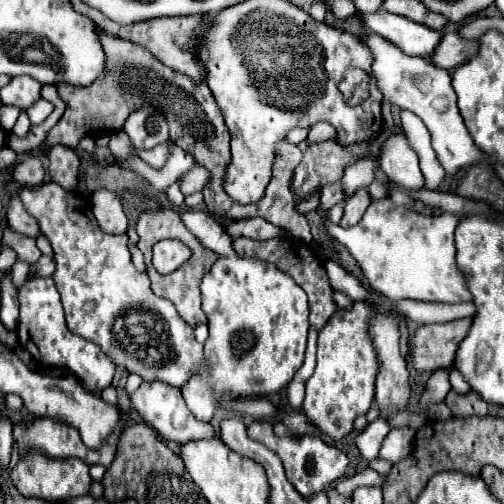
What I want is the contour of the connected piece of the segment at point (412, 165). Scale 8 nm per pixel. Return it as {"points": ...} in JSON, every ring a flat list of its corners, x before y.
{"points":[[404,135,386,139,386,143,382,145,380,167,392,183,408,193,418,193,426,185,418,165,418,155,408,147]]}

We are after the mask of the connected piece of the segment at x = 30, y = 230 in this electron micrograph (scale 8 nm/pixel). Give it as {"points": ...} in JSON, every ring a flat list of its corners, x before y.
{"points":[[12,197,10,199,10,205,6,207,6,217,8,217,10,231,20,233,20,235,28,235,28,237,38,237,40,235,38,223,34,221,34,217,30,217,24,211,20,197]]}

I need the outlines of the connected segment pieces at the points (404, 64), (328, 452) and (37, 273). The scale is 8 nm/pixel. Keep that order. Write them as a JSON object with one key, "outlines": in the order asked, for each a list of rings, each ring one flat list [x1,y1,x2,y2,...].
{"outlines":[[[366,31,364,35,358,35,358,41,362,41,362,45,366,45,374,57,372,75,376,79,376,87,380,89,384,103,412,111,428,127,428,131,432,135,432,149,436,151,440,165,446,169,446,177,436,191,448,193,454,173,466,165,472,165,472,163,488,163,490,165,486,153,476,149,460,113,458,113,456,93,450,85,448,71,438,69,434,63,430,63,424,57,414,57,414,55,402,53,402,49,398,49,398,45,378,37,378,33]],[[252,421,248,425,248,435,250,435,250,439,254,439,254,441,266,445,268,449,272,449,282,459,288,481,294,485,294,489,302,497,324,491,328,485,332,485,346,471,346,465,348,465,346,453,342,449,318,439,318,437,300,437,300,439,276,437,270,421]],[[42,257,38,263,30,267,30,277,48,277,54,273,54,259,52,257]]]}

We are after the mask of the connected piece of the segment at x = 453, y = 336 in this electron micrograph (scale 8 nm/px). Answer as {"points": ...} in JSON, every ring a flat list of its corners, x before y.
{"points":[[454,319,446,323,422,325,408,341,406,361,416,371,436,371,452,367,458,343,468,333,470,319]]}

